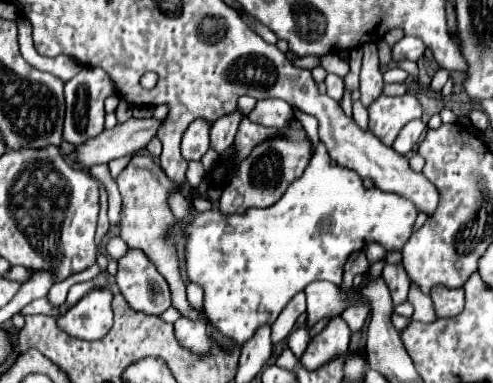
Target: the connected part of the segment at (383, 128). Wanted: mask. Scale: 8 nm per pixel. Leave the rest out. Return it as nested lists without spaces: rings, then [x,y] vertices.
[[[405,93],[401,97],[381,95],[369,105],[369,129],[385,143],[393,145],[399,131],[413,119],[421,119],[419,101]]]

